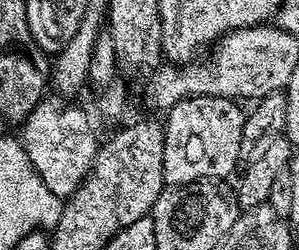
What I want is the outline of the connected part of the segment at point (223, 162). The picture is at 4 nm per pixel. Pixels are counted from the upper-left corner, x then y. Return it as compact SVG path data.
M196 95L184 99L168 108L166 119L163 119L165 128L165 144L163 145L163 173L166 184L178 187L188 183L202 181L221 181L224 175L232 173L239 167L241 157L241 138L246 112L240 111L238 104L231 99L215 97L214 95Z

